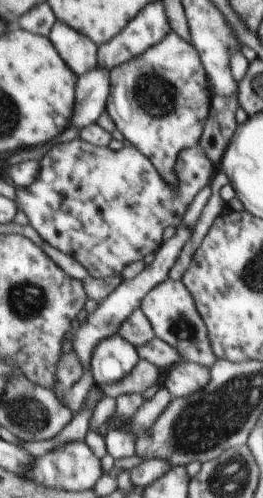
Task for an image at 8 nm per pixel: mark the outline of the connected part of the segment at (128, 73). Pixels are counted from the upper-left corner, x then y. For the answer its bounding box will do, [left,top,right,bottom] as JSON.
[106,32,211,187]

